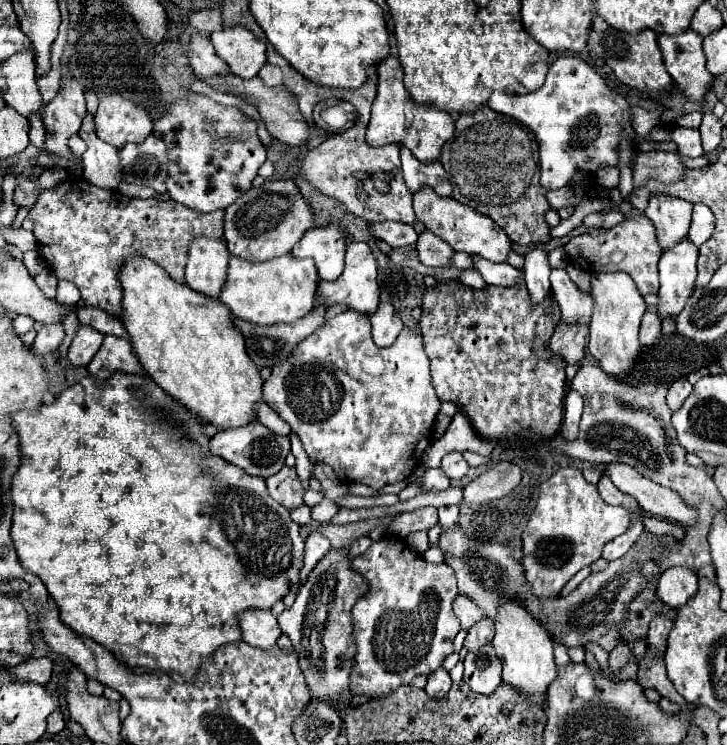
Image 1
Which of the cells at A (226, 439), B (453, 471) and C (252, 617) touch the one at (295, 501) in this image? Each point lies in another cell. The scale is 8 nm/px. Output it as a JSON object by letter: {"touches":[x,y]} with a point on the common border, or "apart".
{"A":{"touches":[275,472]},"B":"apart","C":"apart"}

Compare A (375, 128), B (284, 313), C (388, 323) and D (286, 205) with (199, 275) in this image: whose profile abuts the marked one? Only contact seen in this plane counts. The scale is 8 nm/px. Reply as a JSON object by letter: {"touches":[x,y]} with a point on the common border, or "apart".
{"A":"apart","B":{"touches":[225,276]},"C":"apart","D":{"touches":[226,245]}}

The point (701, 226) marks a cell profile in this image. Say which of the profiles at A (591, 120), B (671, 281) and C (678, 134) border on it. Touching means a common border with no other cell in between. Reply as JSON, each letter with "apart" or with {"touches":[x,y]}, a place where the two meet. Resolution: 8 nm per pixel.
{"A":"apart","B":{"touches":[692,242]},"C":"apart"}

